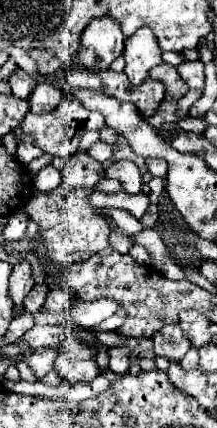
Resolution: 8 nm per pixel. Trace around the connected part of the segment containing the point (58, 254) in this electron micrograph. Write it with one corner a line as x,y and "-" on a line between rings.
79,150
79,154
73,154
61,170
59,186
51,192
39,192
29,200
27,214
39,226
39,238
45,244
47,260
67,268
109,246
109,220
89,204
89,196
97,190
97,184
103,178
105,166
91,158
87,152

